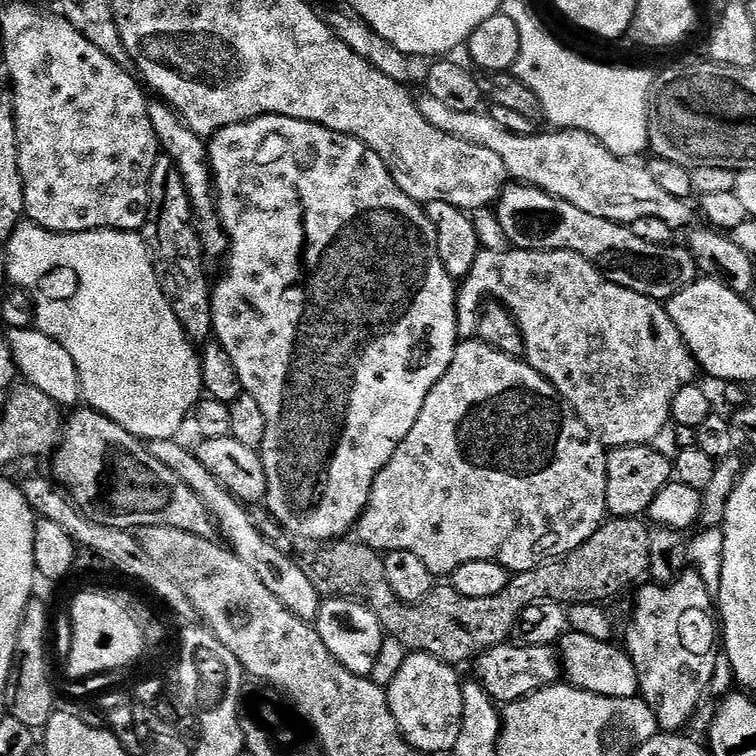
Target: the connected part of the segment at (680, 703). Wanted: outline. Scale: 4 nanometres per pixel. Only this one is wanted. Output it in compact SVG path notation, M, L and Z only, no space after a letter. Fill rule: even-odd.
M685 570L672 584L659 585L655 582L648 582L643 585L644 589L636 596L636 605L632 608L632 617L628 620L628 625L624 628L624 640L622 647L627 652L629 658L634 662L640 678L639 695L650 706L657 718L657 726L661 733L679 733L688 724L688 719L696 712L696 707L700 704L700 699L706 696L712 677L718 673L716 669L716 659L718 657L718 608L714 603L714 595L708 592L706 584L695 570Z

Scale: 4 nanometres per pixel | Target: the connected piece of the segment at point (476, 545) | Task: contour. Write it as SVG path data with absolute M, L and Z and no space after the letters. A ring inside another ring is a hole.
M479 338L460 340L450 362L450 370L446 370L446 374L442 374L442 378L430 390L426 406L422 406L422 414L418 414L418 422L414 422L414 430L406 434L394 458L390 458L390 462L378 474L368 505L364 507L354 529L354 536L359 543L381 554L409 552L422 558L422 562L426 562L426 570L430 570L436 578L451 577L452 572L458 570L458 566L466 566L466 562L498 562L512 574L534 570L539 564L569 556L602 527L609 515L606 506L607 465L608 452L605 445L588 431L575 412L566 410L549 380L536 373L523 359L499 352Z

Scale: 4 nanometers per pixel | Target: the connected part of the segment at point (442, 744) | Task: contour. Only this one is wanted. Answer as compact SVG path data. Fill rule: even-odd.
M413 652L405 657L392 681L386 684L394 722L398 722L405 742L422 754L451 753L454 742L458 742L458 730L462 730L462 680L456 677L457 669L425 652Z

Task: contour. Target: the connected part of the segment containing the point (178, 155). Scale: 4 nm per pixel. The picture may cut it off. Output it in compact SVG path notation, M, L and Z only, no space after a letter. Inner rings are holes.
M163 102L149 103L148 117L154 126L154 134L163 155L175 162L178 174L182 176L186 194L192 203L192 218L196 226L196 233L200 235L200 244L204 248L205 257L223 257L228 251L228 236L224 233L224 227L220 224L220 213L216 210L212 169L208 163L205 141L198 134L194 134L194 130L187 128L179 114Z

